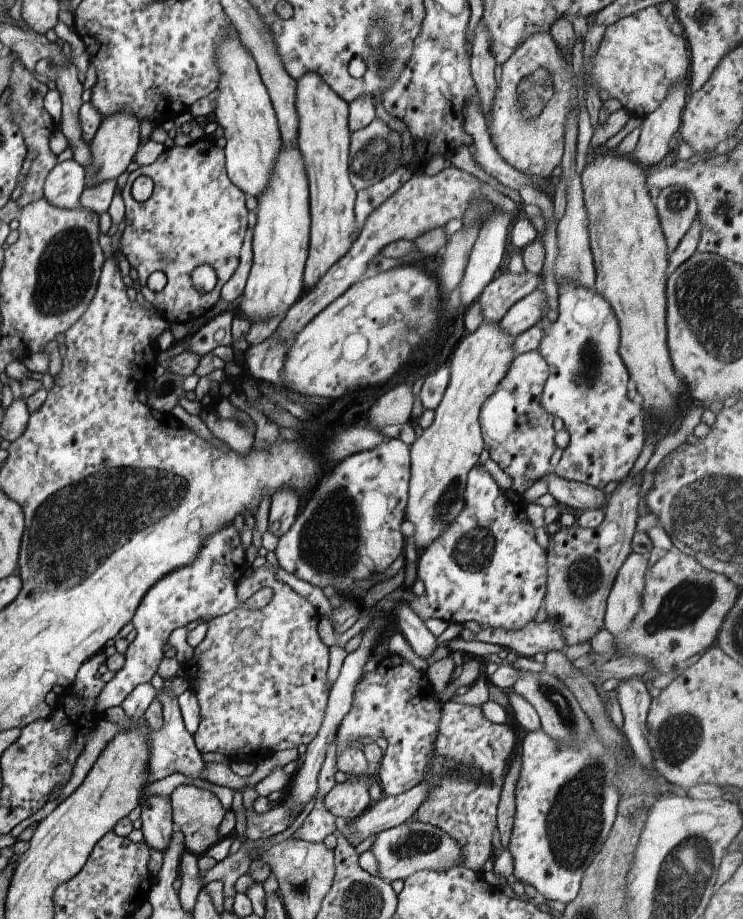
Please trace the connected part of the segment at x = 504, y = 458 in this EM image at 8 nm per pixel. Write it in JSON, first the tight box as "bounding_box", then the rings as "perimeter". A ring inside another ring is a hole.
{"bounding_box":[479,351,557,495],"perimeter":[[[530,351],[527,353],[522,353],[519,355],[516,355],[514,357],[514,360],[512,361],[511,367],[508,369],[508,372],[506,373],[506,376],[500,381],[499,387],[486,399],[486,402],[484,402],[483,407],[481,408],[481,413],[479,416],[480,424],[481,424],[481,431],[483,436],[483,443],[484,443],[484,449],[488,450],[490,457],[498,466],[500,467],[500,470],[503,470],[512,478],[512,485],[511,488],[514,492],[517,492],[519,495],[522,495],[523,492],[532,486],[534,482],[536,482],[538,479],[543,478],[548,472],[551,471],[551,464],[549,463],[551,461],[552,455],[554,452],[556,452],[557,446],[556,442],[554,441],[554,436],[556,436],[556,431],[554,430],[554,417],[552,414],[550,414],[541,404],[540,404],[540,397],[543,391],[543,386],[545,385],[545,382],[548,380],[548,377],[550,376],[550,369],[548,366],[548,363],[546,362],[546,359],[540,354],[540,351]]]}

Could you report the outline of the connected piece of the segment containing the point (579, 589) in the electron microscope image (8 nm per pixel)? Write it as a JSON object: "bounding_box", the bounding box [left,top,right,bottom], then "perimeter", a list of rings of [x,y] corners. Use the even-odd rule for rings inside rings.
{"bounding_box":[545,474,641,647],"perimeter":[[[640,474],[635,475],[633,477],[626,477],[623,481],[620,481],[613,490],[611,497],[608,498],[608,504],[606,504],[605,517],[600,526],[597,526],[595,529],[583,529],[577,523],[573,524],[569,527],[561,527],[560,530],[555,534],[551,535],[549,539],[549,545],[545,550],[547,552],[547,594],[546,597],[546,610],[548,619],[554,619],[563,630],[565,641],[567,647],[572,646],[573,644],[578,644],[579,642],[590,642],[591,638],[597,632],[597,630],[603,626],[603,618],[606,610],[606,603],[614,584],[614,579],[620,570],[624,561],[628,558],[628,555],[633,552],[632,550],[632,541],[636,532],[636,522],[639,519],[639,502],[641,499],[641,484],[639,483],[639,479],[641,478]]]}

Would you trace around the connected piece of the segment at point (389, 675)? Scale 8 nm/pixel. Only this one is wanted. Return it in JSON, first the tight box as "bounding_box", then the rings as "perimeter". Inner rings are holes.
{"bounding_box":[335,652,442,795],"perimeter":[[[390,652],[375,671],[365,672],[354,687],[351,709],[341,720],[335,736],[337,750],[341,751],[358,738],[386,738],[387,751],[383,752],[378,772],[373,774],[384,795],[399,795],[426,780],[439,733],[442,707],[427,673],[415,668],[406,658]]]}

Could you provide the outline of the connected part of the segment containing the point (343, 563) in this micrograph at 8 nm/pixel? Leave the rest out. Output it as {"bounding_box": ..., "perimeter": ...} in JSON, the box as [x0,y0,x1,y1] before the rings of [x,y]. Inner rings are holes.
{"bounding_box":[267,439,411,602],"perimeter":[[[388,439],[374,448],[357,452],[343,461],[329,466],[324,476],[298,513],[300,496],[292,489],[280,489],[271,494],[267,516],[267,530],[279,537],[275,555],[279,568],[283,568],[305,580],[312,586],[326,588],[332,586],[340,596],[352,596],[360,602],[365,593],[356,587],[356,582],[366,580],[371,574],[382,574],[390,565],[404,554],[406,537],[402,535],[401,524],[405,518],[405,508],[409,497],[411,479],[411,450],[400,439]]]}

